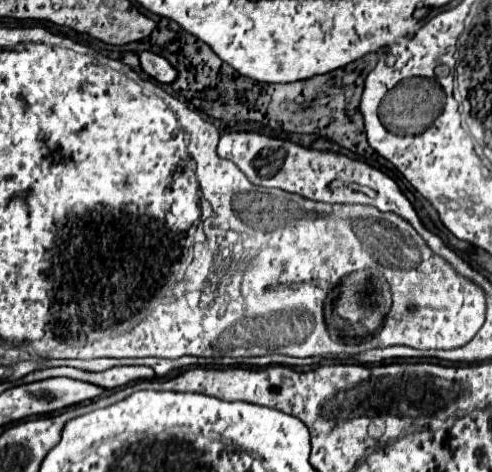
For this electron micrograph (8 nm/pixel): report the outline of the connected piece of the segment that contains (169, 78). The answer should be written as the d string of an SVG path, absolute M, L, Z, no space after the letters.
M143 51L139 53L139 59L141 59L141 69L155 81L159 83L173 83L175 77L177 77L177 71L171 67L171 63L157 55L157 53L151 53L151 51Z

